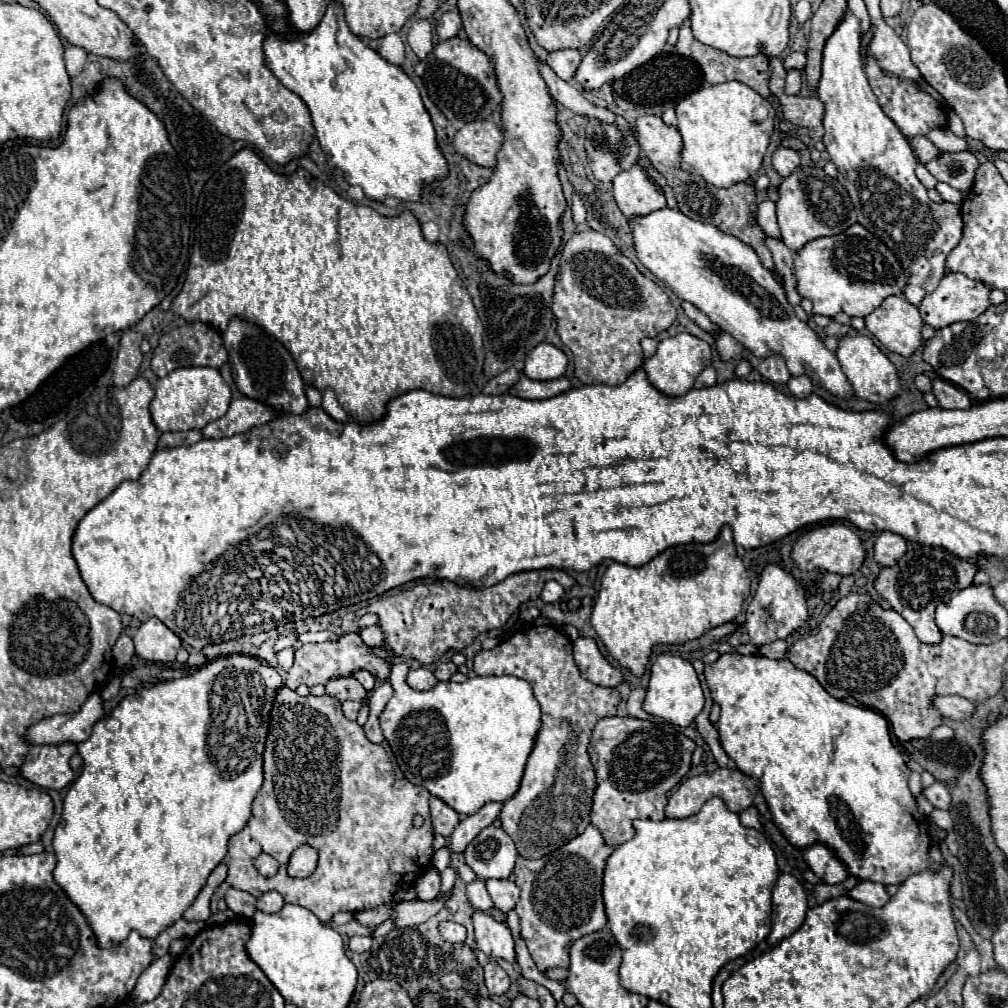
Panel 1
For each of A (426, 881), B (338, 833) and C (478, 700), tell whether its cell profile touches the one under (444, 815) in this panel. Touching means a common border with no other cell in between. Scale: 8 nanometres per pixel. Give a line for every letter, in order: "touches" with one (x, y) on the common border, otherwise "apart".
A: apart
B: touches (430, 816)
C: touches (446, 803)

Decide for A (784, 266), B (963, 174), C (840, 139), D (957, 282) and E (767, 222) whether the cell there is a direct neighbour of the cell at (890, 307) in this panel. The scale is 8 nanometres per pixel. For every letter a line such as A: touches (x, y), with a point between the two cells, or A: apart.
A: apart
B: apart
C: touches (910, 302)
D: touches (921, 316)
E: apart

